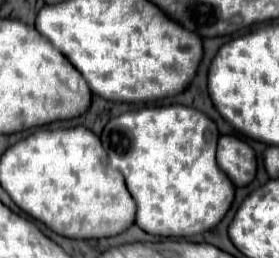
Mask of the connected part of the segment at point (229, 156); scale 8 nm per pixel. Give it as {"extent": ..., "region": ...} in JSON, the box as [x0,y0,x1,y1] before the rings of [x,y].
{"extent":[217,136,257,186],"region":[[[221,136],[217,144],[217,164],[235,186],[247,186],[257,172],[253,148],[237,136]]]}

